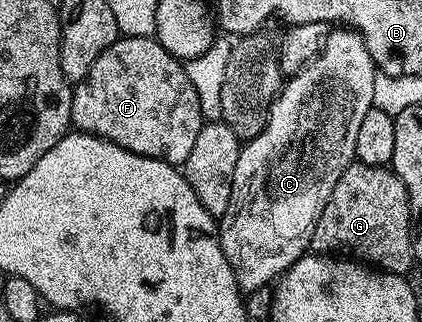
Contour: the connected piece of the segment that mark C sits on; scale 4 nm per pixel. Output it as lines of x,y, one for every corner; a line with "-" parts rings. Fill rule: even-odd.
348,28
330,29
323,39
323,45
318,54
309,62
306,62
282,85
281,91
277,93
277,97
269,106
263,129
242,145
239,160
235,160
235,176
231,184
231,204
227,204
227,212
219,219
221,247
235,272
237,283
241,286
242,291
248,292
255,288
269,286
274,280
280,279
281,275
289,267
295,265
300,258
305,257
310,249
315,224
319,224
319,216
325,205
331,200
331,192
335,188
335,184
339,184
339,176
343,176
343,172
355,161
355,140
359,133
359,124
362,122
363,116
367,116
367,112
374,109
373,93
375,92
375,76
377,73
371,52
367,52
365,41
361,39
356,30

